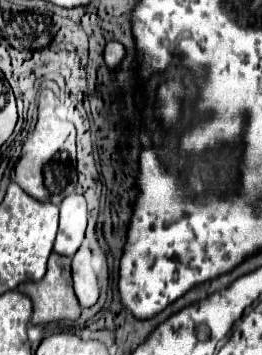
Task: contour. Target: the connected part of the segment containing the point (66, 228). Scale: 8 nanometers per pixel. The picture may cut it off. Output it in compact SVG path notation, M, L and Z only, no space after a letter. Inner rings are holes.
M71 194L61 202L59 208L61 208L61 218L53 252L61 256L73 256L85 238L87 204L81 194Z

